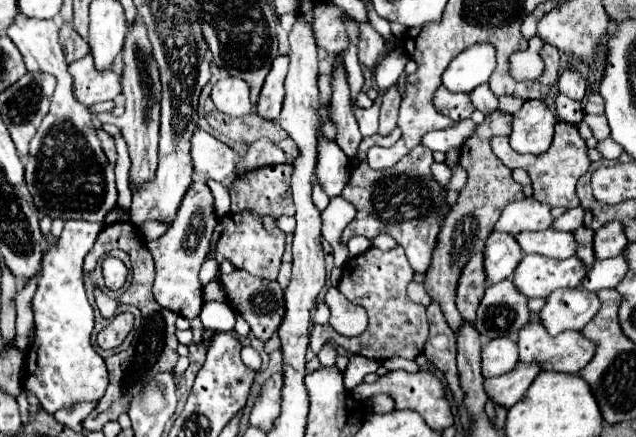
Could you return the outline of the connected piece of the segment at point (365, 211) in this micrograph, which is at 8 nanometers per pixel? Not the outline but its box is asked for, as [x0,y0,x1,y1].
[341,134,449,274]

